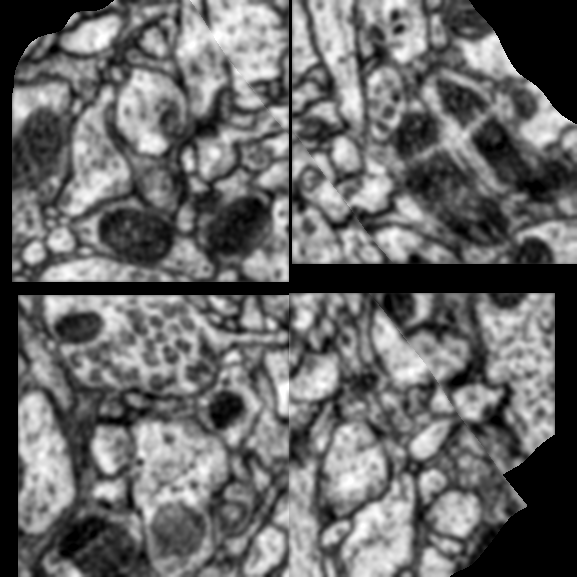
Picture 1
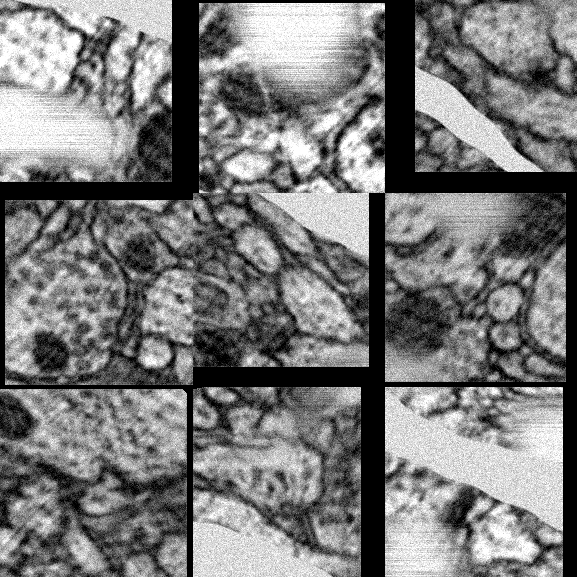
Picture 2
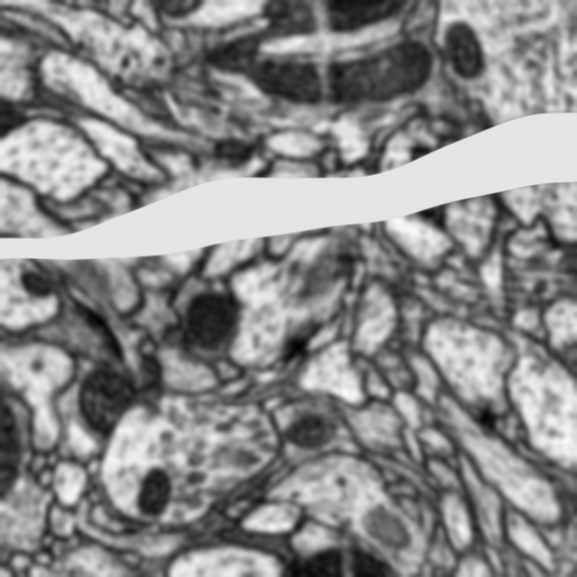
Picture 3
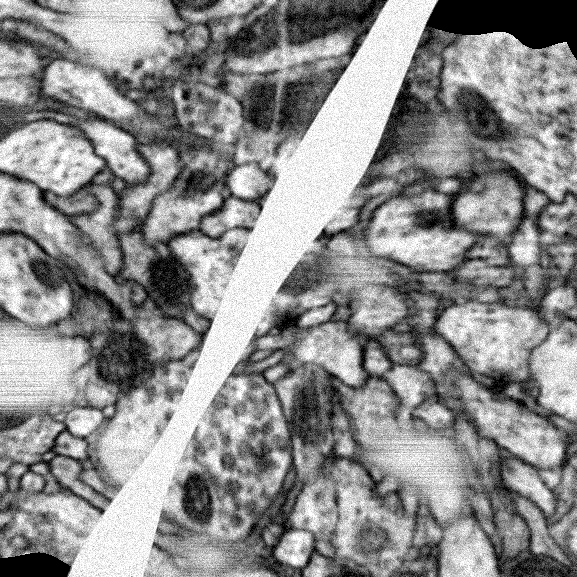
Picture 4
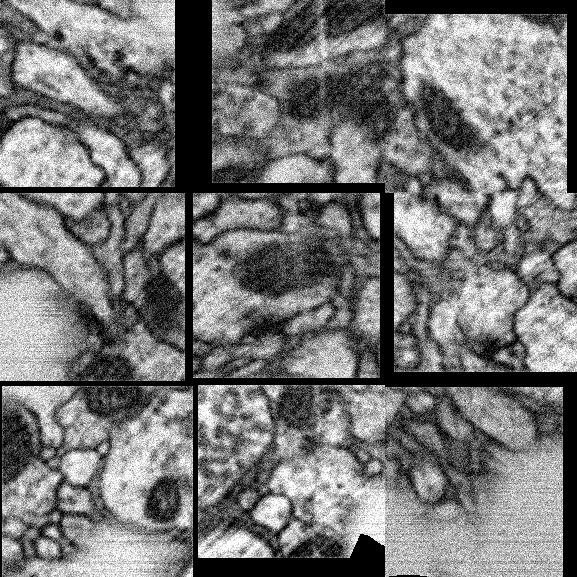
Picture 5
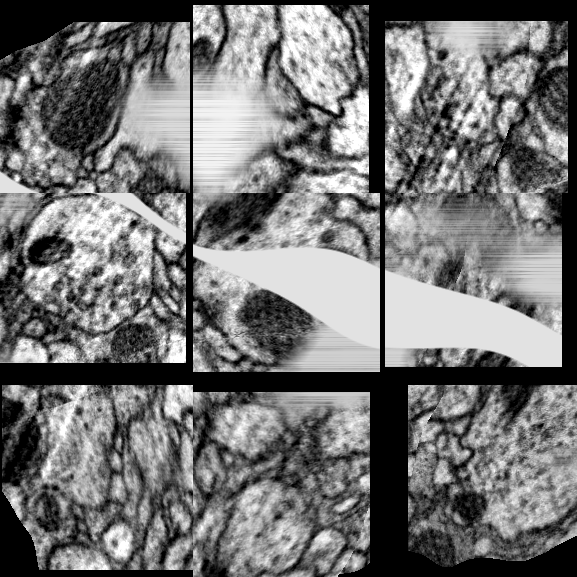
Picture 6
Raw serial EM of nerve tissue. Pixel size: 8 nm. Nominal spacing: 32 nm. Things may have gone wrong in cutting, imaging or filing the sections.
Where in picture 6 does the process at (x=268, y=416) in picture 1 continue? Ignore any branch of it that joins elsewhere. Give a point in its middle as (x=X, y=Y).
(x=150, y=451)

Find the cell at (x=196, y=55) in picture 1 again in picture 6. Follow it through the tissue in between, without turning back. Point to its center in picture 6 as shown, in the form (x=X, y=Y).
(x=250, y=20)

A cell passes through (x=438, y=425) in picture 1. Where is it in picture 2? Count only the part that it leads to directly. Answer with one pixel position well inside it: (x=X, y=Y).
(x=91, y=559)

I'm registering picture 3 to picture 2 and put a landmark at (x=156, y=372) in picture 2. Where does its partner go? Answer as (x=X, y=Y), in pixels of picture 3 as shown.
(x=259, y=537)

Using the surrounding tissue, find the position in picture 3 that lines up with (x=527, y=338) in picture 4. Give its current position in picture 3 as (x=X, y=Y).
(x=499, y=362)

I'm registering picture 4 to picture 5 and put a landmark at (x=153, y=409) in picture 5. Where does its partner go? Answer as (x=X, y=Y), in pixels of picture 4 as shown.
(x=157, y=378)

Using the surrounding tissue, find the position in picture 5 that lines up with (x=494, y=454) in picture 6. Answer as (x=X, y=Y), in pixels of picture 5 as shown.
(x=542, y=151)

